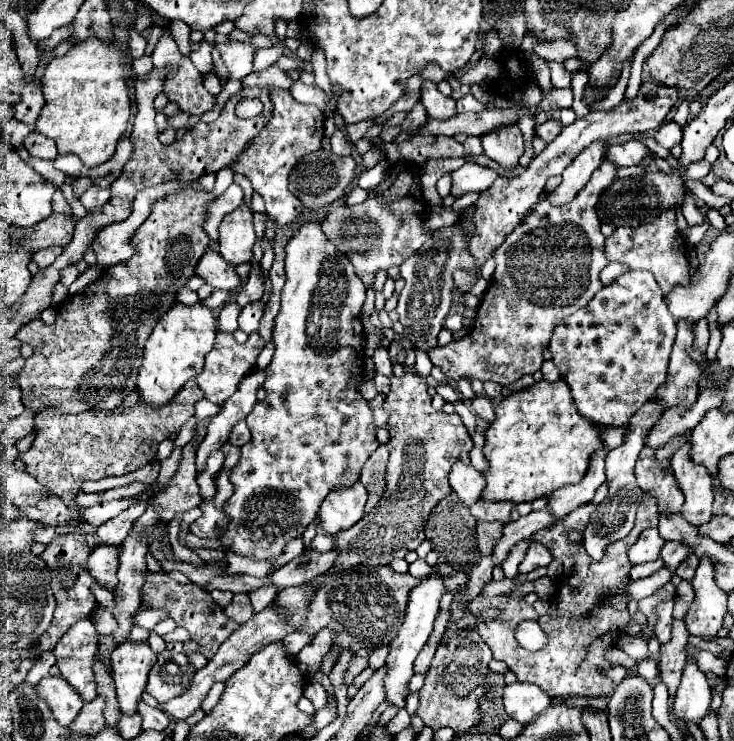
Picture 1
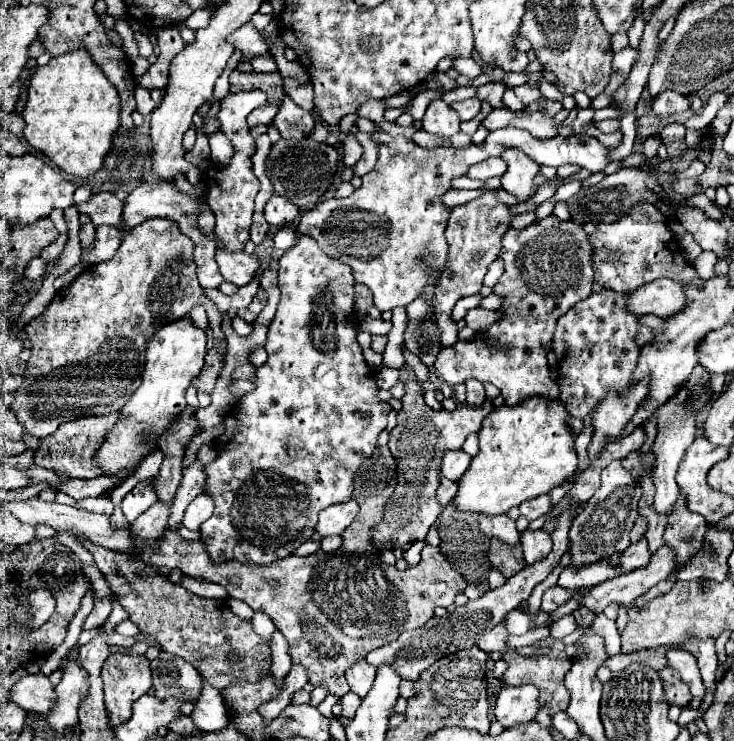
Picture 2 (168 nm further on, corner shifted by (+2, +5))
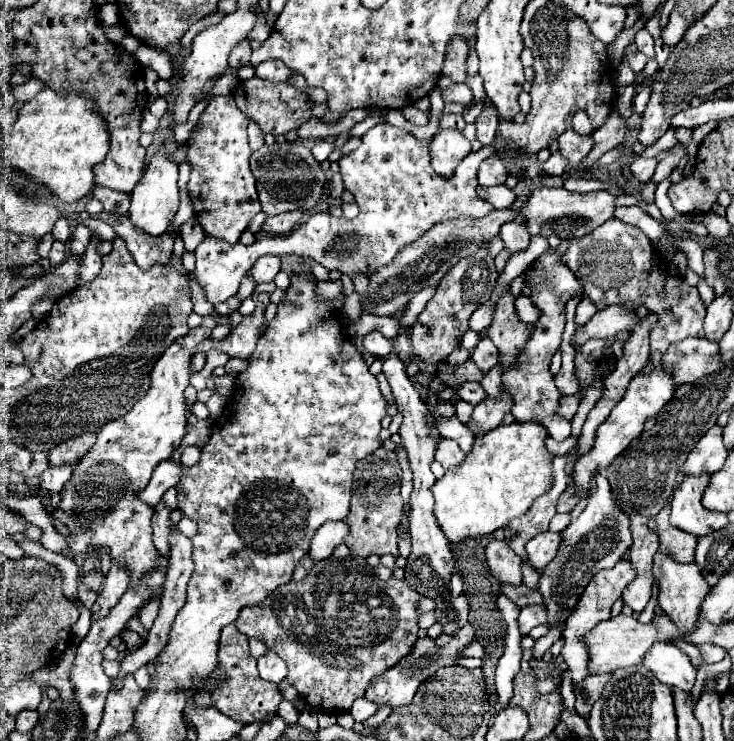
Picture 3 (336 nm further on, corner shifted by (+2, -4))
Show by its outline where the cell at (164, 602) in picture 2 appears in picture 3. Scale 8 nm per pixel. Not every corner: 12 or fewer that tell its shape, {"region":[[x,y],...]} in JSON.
{"region":[[222,630],[218,664],[228,674],[214,706],[242,724],[278,714],[278,686],[258,676],[248,638]]}

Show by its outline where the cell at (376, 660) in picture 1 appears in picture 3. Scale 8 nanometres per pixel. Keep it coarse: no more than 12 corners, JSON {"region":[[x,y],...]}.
{"region":[[356,698],[350,714],[356,722],[364,722],[376,714],[378,704]]}

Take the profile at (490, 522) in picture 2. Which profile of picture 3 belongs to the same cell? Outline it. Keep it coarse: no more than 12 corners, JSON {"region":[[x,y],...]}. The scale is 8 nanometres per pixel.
{"region":[[504,540],[486,546],[500,586],[522,584],[520,556]]}

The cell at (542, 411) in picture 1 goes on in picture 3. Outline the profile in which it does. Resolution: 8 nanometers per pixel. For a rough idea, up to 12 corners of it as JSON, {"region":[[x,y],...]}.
{"region":[[536,422],[474,440],[432,494],[450,544],[482,538],[550,490]]}

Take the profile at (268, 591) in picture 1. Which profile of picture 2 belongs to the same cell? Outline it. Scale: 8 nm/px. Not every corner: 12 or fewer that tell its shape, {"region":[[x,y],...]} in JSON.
{"region":[[256,611],[252,627],[270,641],[274,623],[266,613]]}

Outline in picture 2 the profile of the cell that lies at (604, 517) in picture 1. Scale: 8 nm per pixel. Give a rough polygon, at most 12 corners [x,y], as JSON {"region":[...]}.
{"region":[[614,459],[572,521],[572,565],[630,545],[638,483]]}

